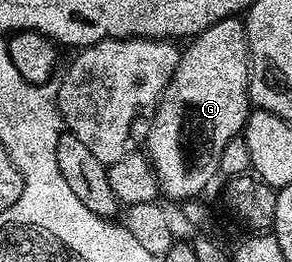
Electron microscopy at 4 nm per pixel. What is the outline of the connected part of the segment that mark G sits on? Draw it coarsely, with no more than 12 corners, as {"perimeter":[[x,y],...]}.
{"perimeter":[[248,34],[195,36],[160,94],[146,154],[192,201],[248,119]]}

